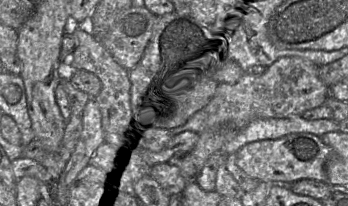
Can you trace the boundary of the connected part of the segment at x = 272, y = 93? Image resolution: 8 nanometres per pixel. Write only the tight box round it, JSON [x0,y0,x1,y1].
[190,57,330,173]

